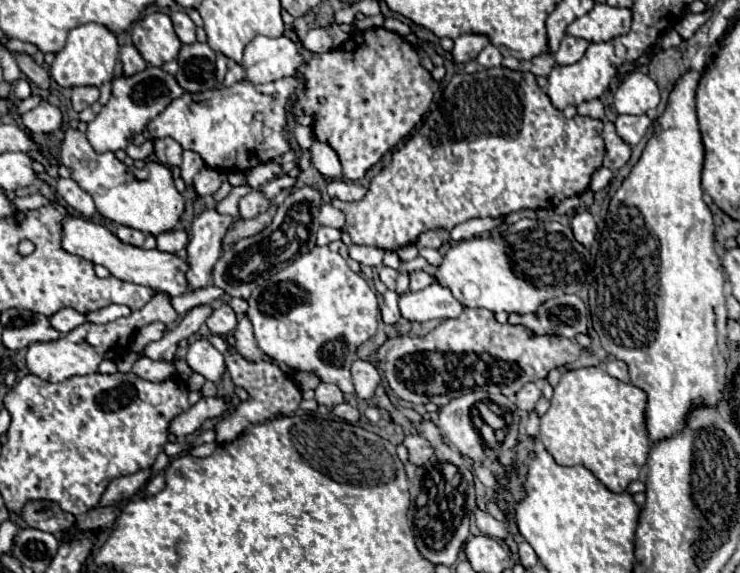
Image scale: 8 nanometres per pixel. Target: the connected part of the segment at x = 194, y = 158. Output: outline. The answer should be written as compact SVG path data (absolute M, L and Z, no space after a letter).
M184 151L184 163L182 163L180 169L182 169L182 179L184 179L186 185L192 185L196 173L198 173L202 167L204 167L204 161L202 161L202 157L200 157L198 153L194 153L194 151Z

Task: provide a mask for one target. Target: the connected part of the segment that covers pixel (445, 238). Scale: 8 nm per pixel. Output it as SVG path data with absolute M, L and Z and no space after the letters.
M434 229L434 231L424 231L420 233L418 241L416 241L416 247L422 249L422 247L434 247L434 249L440 249L444 243L450 241L450 233L446 229Z

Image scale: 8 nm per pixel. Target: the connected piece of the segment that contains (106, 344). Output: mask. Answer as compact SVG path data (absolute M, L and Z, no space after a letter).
M158 293L154 295L148 305L144 305L138 311L132 311L128 317L116 319L112 323L106 325L94 325L94 323L84 323L78 329L70 331L68 335L62 335L58 341L52 343L32 343L28 347L28 355L26 355L26 365L30 369L30 373L38 375L44 381L50 383L60 383L68 377L74 375L88 375L88 373L96 373L100 361L110 359L110 361L118 361L118 357L122 359L122 355L130 349L134 331L142 329L144 325L152 323L152 321L168 321L172 323L176 319L176 311L172 309L168 295L166 293Z

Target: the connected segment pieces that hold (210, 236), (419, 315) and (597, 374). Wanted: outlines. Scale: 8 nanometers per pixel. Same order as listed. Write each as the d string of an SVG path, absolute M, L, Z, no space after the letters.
M208 209L200 213L192 223L192 239L186 245L186 293L204 289L210 285L212 267L222 253L222 239L232 219L220 215L216 209Z
M432 283L430 287L416 293L400 295L398 307L400 307L400 315L406 321L454 319L460 317L460 313L464 311L464 305L454 299L450 289L440 287L438 283Z
M582 367L566 371L554 389L550 409L540 419L540 441L558 465L584 465L590 469L610 491L622 493L640 477L650 451L650 439L646 429L646 393L632 383L622 383L602 371L600 367Z

